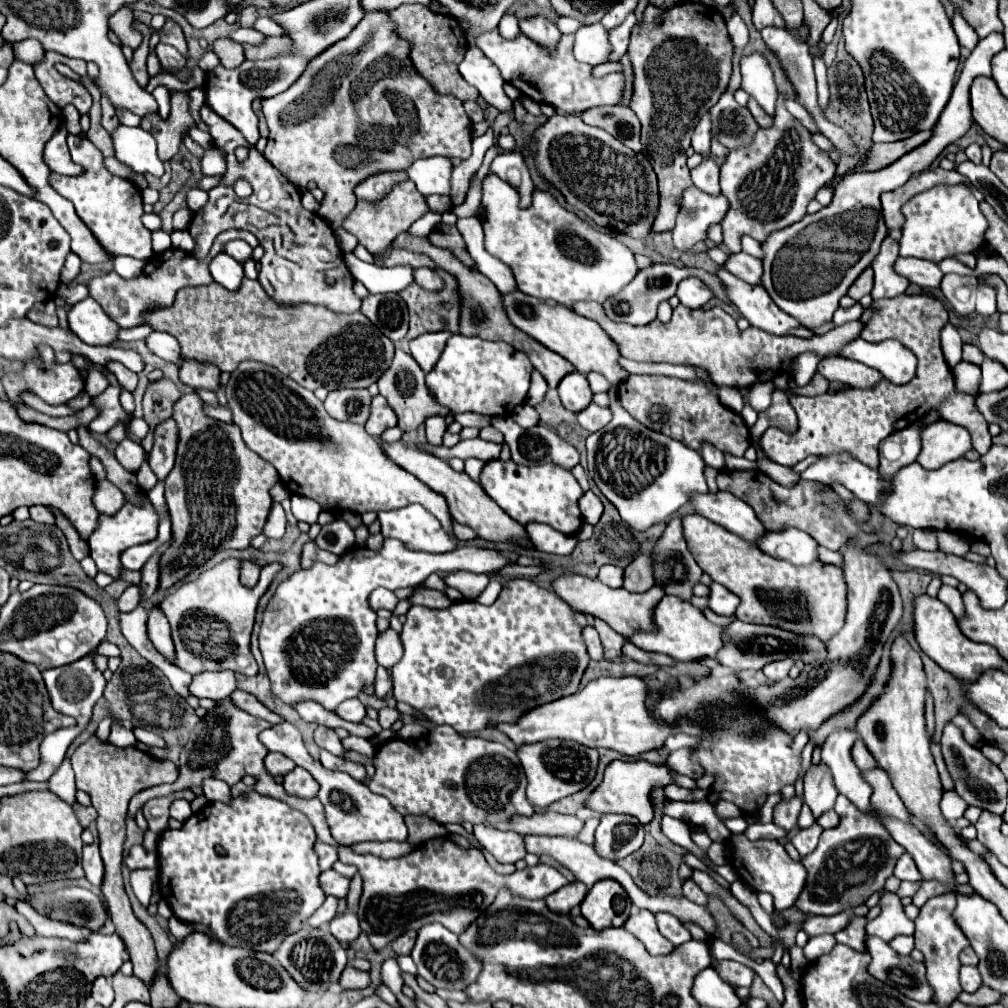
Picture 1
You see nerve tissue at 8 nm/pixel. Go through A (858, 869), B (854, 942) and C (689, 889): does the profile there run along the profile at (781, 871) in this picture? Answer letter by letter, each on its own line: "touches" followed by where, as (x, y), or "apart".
A: touches (805, 882)
B: apart
C: apart

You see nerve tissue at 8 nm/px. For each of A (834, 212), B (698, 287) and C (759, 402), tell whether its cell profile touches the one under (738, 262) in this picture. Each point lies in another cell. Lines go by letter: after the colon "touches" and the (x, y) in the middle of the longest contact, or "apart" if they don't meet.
A: touches (762, 271)
B: apart
C: apart

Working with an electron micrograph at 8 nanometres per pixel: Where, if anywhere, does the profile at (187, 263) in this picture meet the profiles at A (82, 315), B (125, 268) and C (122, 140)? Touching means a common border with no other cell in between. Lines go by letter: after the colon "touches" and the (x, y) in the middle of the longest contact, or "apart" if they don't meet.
A: touches (105, 311)
B: touches (132, 277)
C: apart

